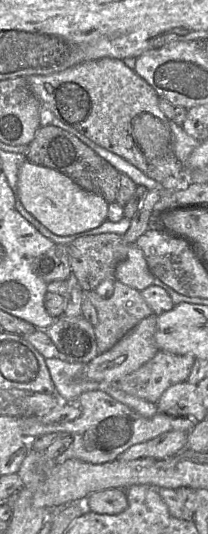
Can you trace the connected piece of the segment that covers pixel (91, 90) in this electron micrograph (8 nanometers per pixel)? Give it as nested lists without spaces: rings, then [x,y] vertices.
[[[106,57],[84,62],[58,73],[53,73],[50,75],[32,75],[26,79],[31,90],[38,97],[41,104],[48,107],[54,113],[56,118],[71,125],[99,146],[130,162],[132,165],[140,169],[145,175],[157,181],[164,191],[184,190],[187,189],[187,187],[191,184],[188,181],[186,182],[186,170],[174,153],[174,136],[169,127],[169,120],[159,108],[158,94],[141,76],[135,72],[135,70],[129,68],[123,60]]]

